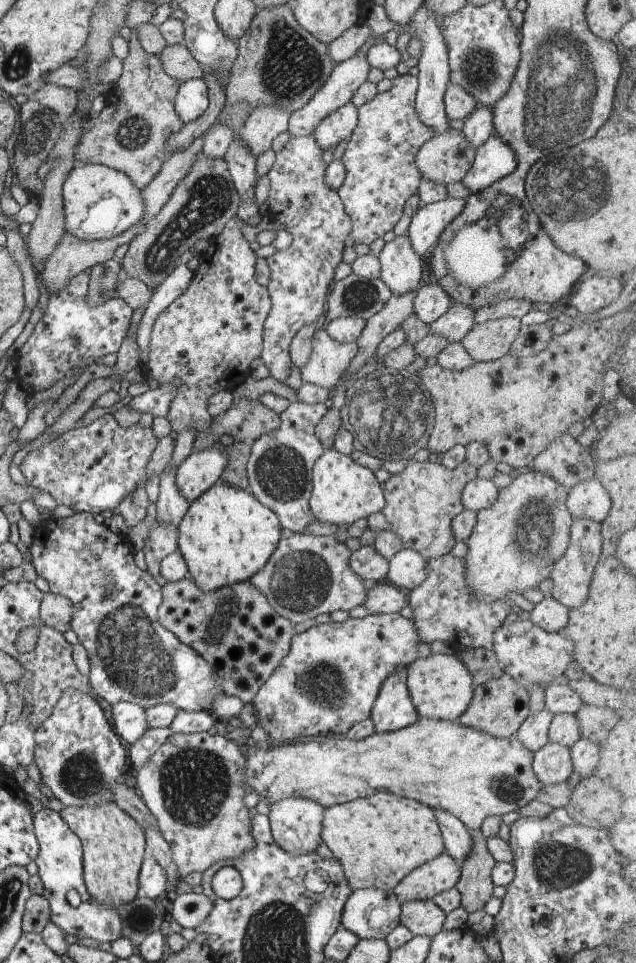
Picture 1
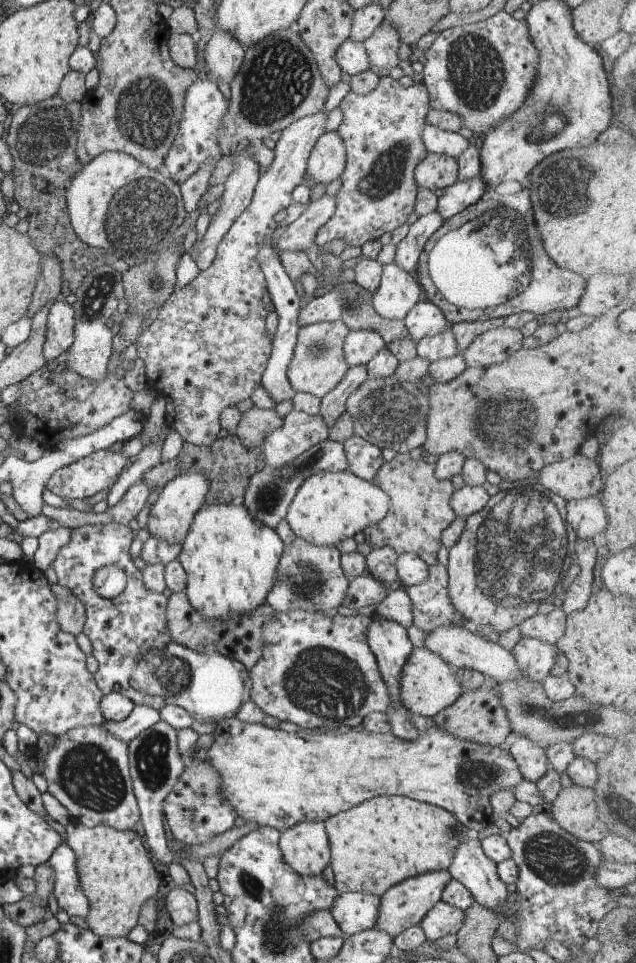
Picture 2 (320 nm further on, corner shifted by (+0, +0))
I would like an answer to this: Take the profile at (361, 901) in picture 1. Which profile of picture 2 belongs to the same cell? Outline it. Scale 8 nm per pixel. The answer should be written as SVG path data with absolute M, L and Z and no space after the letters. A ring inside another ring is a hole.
M370 893L338 894L329 911L344 938L374 929L380 897Z

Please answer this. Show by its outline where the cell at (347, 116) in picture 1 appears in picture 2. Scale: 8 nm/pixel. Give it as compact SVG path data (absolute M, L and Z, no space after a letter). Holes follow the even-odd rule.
M332 131L316 141L307 160L307 174L314 180L314 185L328 185L342 176L346 165L344 141L337 131Z

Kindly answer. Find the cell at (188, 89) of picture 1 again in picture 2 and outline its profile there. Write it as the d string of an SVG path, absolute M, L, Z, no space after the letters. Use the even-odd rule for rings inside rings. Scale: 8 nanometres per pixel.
M198 79L185 94L184 110L181 114L179 129L173 145L165 158L164 168L179 184L185 183L201 166L212 160L214 163L221 158L222 152L218 147L217 133L222 124L224 115L229 109L229 103L224 99L218 85L210 79Z

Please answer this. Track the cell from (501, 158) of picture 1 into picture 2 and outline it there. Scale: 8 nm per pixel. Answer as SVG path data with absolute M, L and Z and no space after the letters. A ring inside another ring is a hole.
M478 174L467 181L457 181L446 188L446 193L439 198L436 212L443 220L448 220L465 208L476 204L484 194L485 182Z

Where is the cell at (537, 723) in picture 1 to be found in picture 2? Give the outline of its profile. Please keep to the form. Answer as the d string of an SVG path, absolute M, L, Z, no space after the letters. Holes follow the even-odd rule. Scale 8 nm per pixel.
M518 738L510 748L511 755L518 763L520 774L527 781L537 783L550 768L547 754L529 738Z

